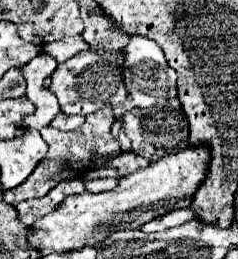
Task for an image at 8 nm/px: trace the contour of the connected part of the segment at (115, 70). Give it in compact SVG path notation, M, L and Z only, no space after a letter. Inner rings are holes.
M88 49L86 53L74 55L66 63L60 63L52 73L50 91L58 97L60 109L66 115L90 115L104 105L120 105L128 97L124 79L122 79L122 51L96 51Z

